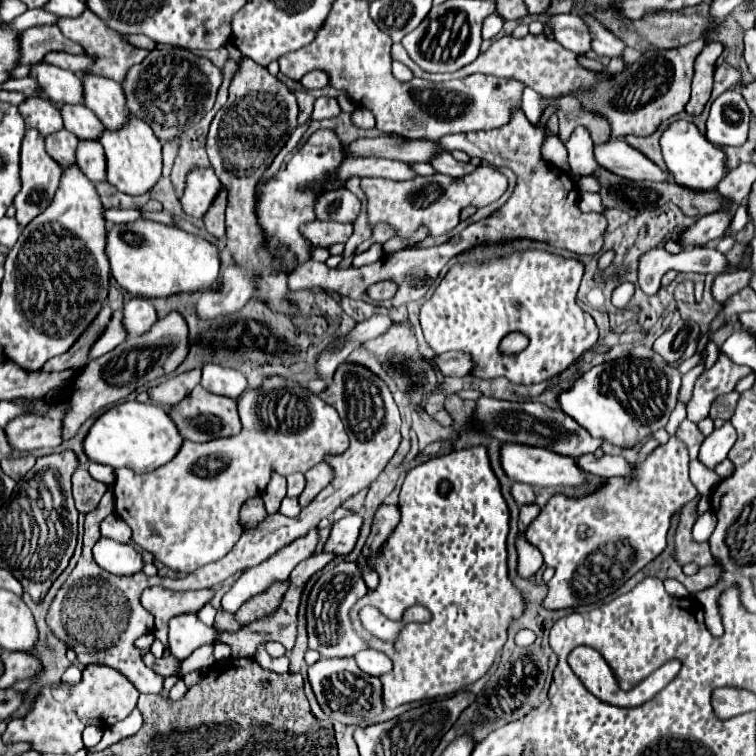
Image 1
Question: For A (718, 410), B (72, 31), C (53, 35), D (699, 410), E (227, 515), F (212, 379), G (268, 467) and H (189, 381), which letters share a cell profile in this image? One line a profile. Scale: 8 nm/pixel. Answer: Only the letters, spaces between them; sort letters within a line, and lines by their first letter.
A
B
C
D
E G
F
H

